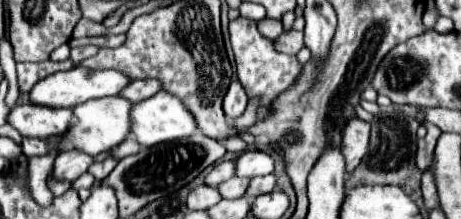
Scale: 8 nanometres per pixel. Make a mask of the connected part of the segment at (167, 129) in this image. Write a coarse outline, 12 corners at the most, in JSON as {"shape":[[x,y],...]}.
{"shape":[[159,91],[131,107],[141,147],[197,133],[183,101]]}

